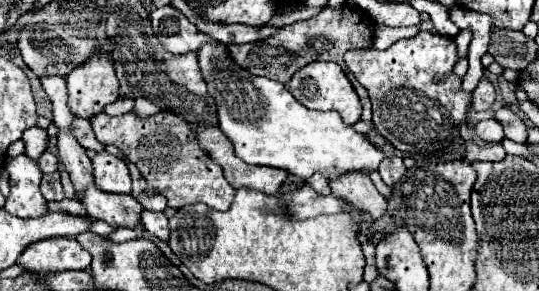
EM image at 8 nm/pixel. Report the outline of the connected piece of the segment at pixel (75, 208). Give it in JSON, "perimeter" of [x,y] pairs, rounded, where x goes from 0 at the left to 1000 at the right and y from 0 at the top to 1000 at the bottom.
{"perimeter":[[[119,680],[115,691],[109,694],[89,691],[87,708],[89,722],[95,729],[119,725],[150,746],[163,742],[154,704],[139,680],[135,684]]]}

